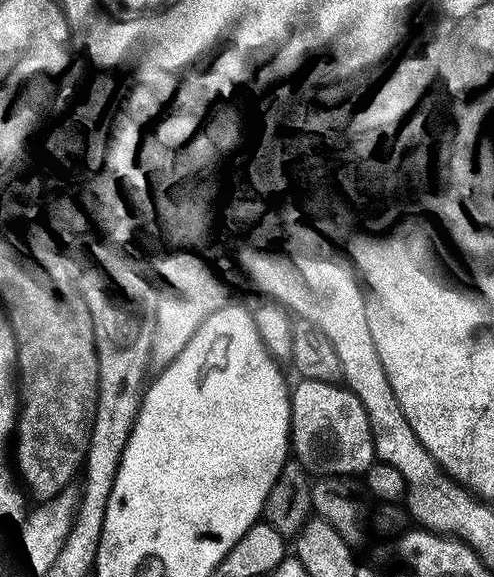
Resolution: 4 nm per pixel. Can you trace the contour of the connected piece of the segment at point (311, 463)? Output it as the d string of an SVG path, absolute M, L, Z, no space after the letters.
M303 379L297 380L297 382L297 385L295 386L293 384L290 389L290 408L292 410L292 419L290 422L290 449L294 454L294 457L297 457L297 459L301 461L299 464L303 466L303 468L307 470L309 474L314 473L312 475L331 475L338 478L352 479L354 478L352 476L354 476L355 473L357 473L357 475L367 473L368 468L374 464L377 458L375 455L375 447L372 446L372 432L370 431L370 423L368 422L366 411L362 407L362 403L358 403L356 396L340 383L333 383L331 381L305 381Z

